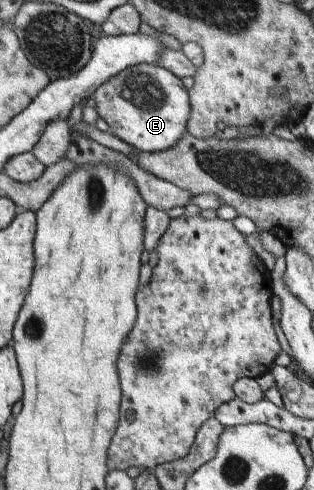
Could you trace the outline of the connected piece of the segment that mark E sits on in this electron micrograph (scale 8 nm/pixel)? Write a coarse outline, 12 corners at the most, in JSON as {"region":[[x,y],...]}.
{"region":[[125,68],[92,98],[111,133],[144,152],[172,148],[190,119],[182,78]]}

